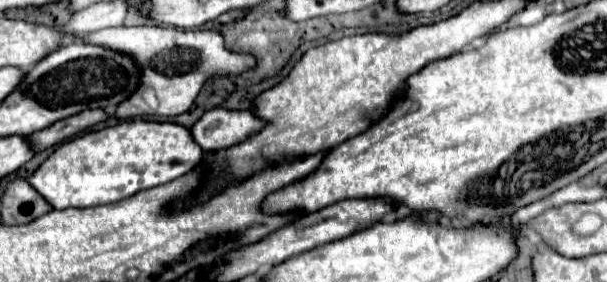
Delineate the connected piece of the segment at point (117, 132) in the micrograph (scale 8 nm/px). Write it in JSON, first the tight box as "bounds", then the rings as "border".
{"bounds":[29,120,205,208],"border":[[[131,120],[87,132],[63,142],[29,178],[29,184],[55,208],[89,208],[113,204],[141,190],[161,186],[203,162],[205,152],[189,130],[171,122]]]}

